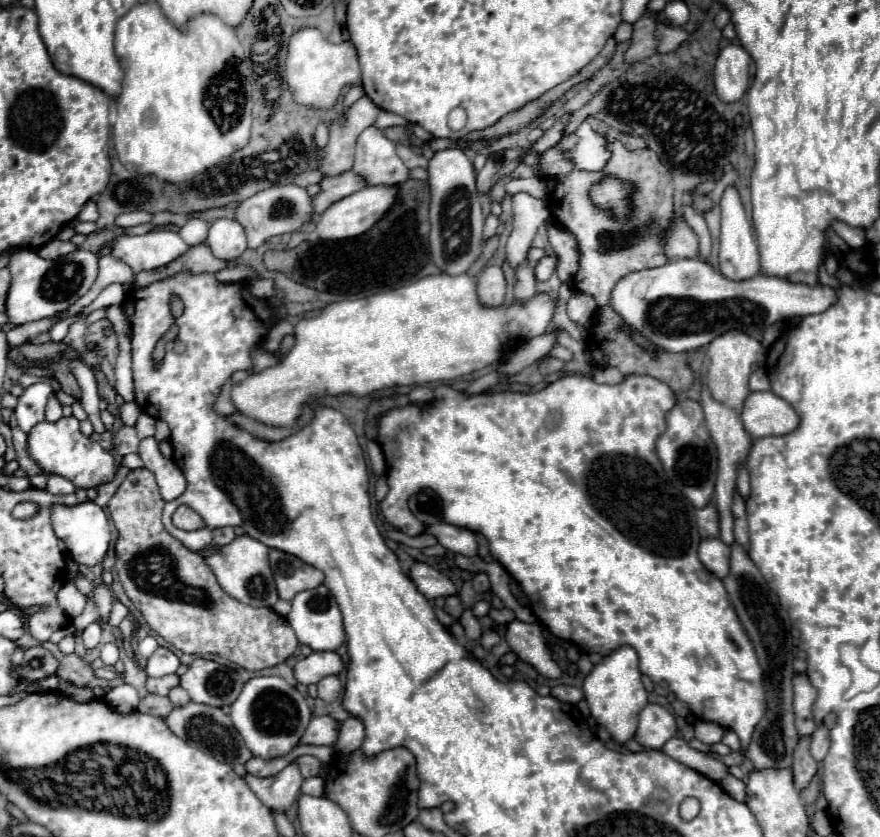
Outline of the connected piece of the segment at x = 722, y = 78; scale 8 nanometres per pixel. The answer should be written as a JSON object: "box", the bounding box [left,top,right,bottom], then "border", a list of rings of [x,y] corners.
{"box":[714,43,750,103],"border":[[[730,43],[718,53],[714,67],[714,87],[716,95],[724,103],[738,101],[746,93],[750,79],[748,69],[750,69],[750,55],[742,45]]]}

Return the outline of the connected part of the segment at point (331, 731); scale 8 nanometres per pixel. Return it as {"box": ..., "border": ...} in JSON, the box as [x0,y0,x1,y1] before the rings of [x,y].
{"box":[300,717,338,745],"border":[[[314,717],[308,725],[308,729],[304,731],[300,745],[334,745],[338,737],[338,723],[328,717]]]}

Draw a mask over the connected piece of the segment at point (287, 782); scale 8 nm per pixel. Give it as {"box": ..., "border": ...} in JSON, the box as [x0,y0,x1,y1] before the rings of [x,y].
{"box":[244,761,304,811],"border":[[[292,761],[272,777],[260,779],[254,775],[246,775],[244,781],[266,807],[270,807],[272,811],[286,811],[298,799],[304,777],[300,775],[298,765]]]}

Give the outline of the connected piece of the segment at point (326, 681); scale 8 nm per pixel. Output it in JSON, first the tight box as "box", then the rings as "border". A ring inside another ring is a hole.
{"box":[316,675,342,701],"border":[[[328,675],[328,677],[324,677],[324,679],[320,679],[318,683],[316,683],[316,687],[318,687],[318,697],[322,699],[322,701],[336,701],[338,699],[338,695],[340,695],[340,691],[342,691],[342,685],[340,685],[340,679],[336,677],[336,675]]]}

